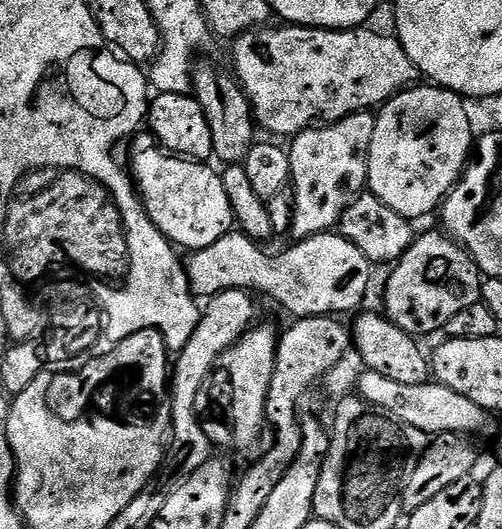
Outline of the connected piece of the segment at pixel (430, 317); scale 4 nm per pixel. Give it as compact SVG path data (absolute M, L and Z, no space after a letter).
M444 231L425 232L416 237L413 245L392 265L385 284L384 315L391 323L414 338L440 333L467 306L481 299L483 273L466 248L462 248Z

